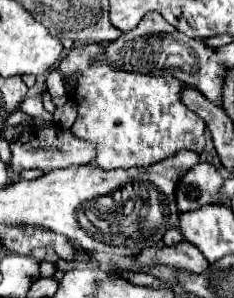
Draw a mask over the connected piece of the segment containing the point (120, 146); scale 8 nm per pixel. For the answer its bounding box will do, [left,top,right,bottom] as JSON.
[58,44,204,170]

